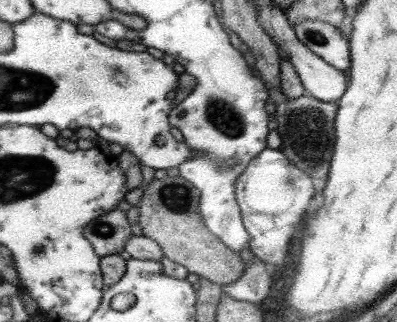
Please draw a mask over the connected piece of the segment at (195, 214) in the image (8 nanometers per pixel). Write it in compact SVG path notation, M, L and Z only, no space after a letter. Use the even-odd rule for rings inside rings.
M182 177L152 180L140 200L139 225L144 236L155 240L163 256L185 266L188 272L220 286L237 282L245 269L242 257L215 237L201 220L200 191Z

